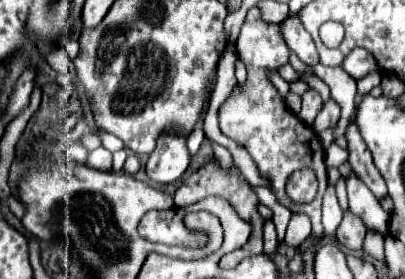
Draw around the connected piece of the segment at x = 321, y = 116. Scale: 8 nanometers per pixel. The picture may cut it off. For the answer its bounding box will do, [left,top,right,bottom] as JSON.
[313,99,339,133]

